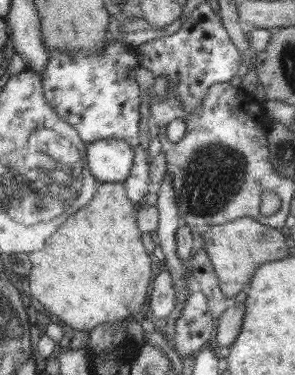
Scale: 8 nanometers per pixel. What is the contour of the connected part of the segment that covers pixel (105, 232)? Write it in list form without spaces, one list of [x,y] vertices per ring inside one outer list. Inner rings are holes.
[[[98,183],[98,187],[94,196],[86,203],[85,207],[82,207],[79,211],[76,211],[74,215],[66,217],[65,221],[52,233],[50,239],[46,239],[46,245],[42,247],[38,252],[31,252],[27,255],[27,259],[30,262],[30,271],[28,275],[28,285],[30,285],[30,293],[48,309],[51,315],[56,316],[59,321],[65,324],[71,329],[78,331],[89,332],[98,325],[114,324],[115,322],[125,323],[126,320],[137,315],[140,311],[140,307],[146,303],[146,291],[148,291],[148,285],[150,285],[150,277],[152,277],[152,269],[150,269],[150,259],[142,243],[140,241],[141,231],[136,226],[136,217],[134,205],[126,198],[126,193],[123,187],[123,183]]]

